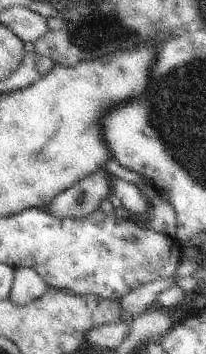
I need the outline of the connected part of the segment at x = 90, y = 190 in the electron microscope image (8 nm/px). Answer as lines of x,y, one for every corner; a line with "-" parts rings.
102,169
85,176
61,192
47,207
55,216
83,218
100,210
102,199
108,199
112,176

